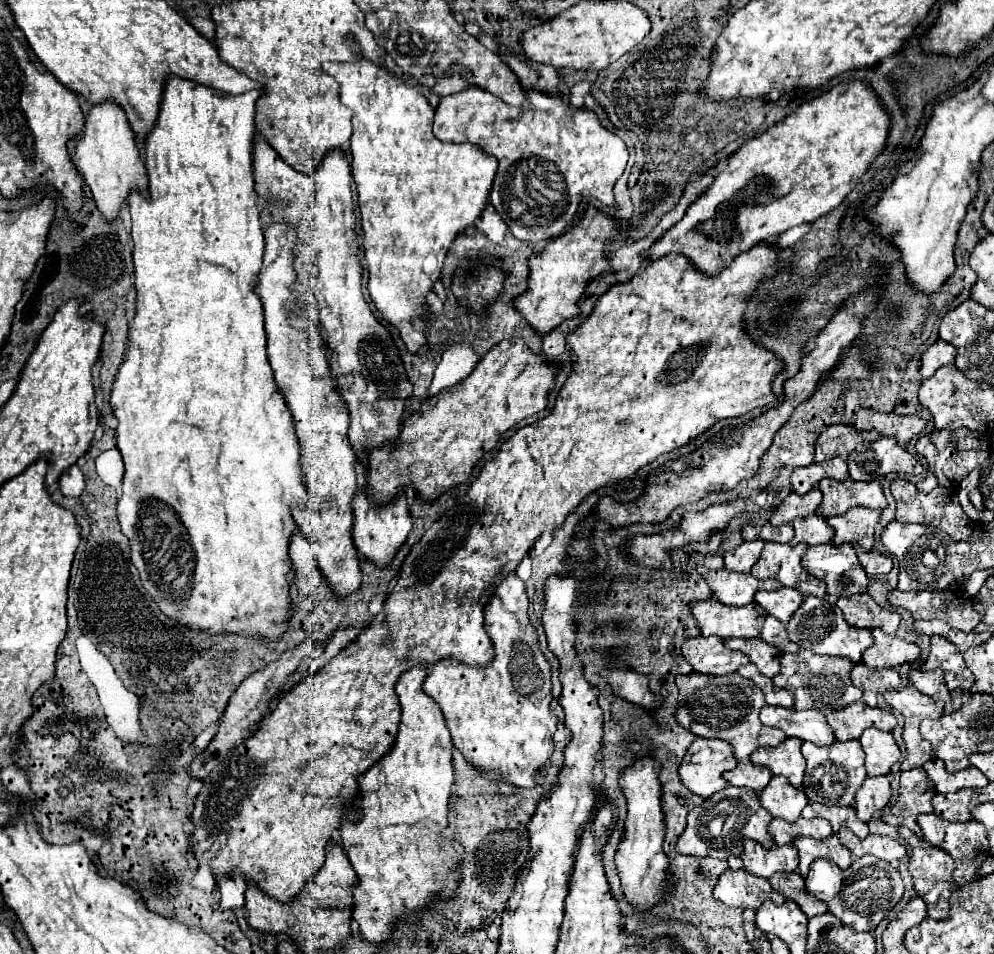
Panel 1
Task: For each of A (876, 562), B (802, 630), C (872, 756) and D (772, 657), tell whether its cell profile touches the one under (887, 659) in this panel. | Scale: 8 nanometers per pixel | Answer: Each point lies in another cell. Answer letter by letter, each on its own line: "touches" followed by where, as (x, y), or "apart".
A: apart
B: touches (867, 647)
C: apart
D: apart

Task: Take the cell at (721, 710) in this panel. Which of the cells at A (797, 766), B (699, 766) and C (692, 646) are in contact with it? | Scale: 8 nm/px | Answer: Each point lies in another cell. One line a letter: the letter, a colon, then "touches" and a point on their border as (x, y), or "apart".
A: touches (765, 747)
B: touches (723, 740)
C: touches (714, 674)

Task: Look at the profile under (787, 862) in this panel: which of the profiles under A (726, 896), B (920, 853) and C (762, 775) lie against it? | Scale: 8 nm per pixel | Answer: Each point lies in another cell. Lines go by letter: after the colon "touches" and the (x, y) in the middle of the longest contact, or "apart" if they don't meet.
A: touches (755, 874)
B: apart
C: apart

